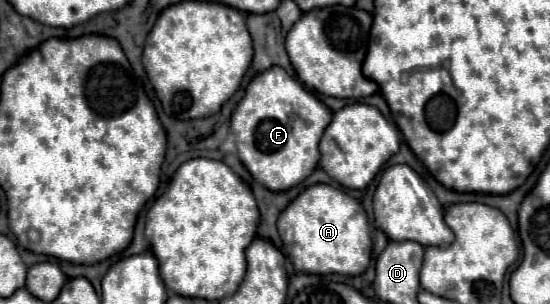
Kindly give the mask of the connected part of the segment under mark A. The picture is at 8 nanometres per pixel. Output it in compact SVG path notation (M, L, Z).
M317 183L307 187L291 201L277 221L283 247L293 261L293 267L303 273L317 275L361 275L371 261L371 229L363 205L345 191Z

